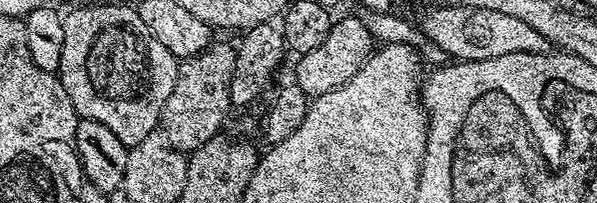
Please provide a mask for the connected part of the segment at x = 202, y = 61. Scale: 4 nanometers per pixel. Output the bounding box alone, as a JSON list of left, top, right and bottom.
[159,42,236,154]

